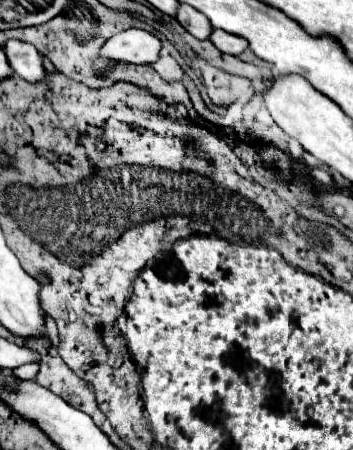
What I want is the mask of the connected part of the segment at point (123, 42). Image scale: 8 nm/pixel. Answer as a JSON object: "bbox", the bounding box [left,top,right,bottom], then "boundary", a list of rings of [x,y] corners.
{"bbox":[94,29,162,73],"boundary":[[[126,29],[112,39],[100,51],[100,59],[94,63],[94,71],[100,73],[110,67],[110,63],[136,63],[136,65],[152,65],[160,57],[162,43],[156,35],[144,29]]]}

